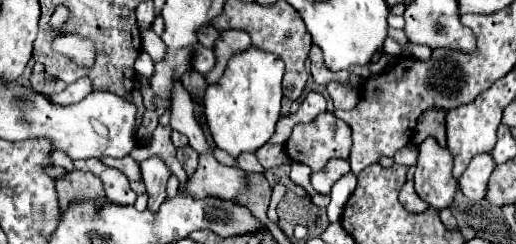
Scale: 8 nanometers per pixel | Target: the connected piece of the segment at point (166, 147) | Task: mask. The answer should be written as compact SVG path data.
M158 125L152 133L151 142L144 147L135 147L135 149L131 151L130 156L138 163L141 163L153 155L159 155L159 157L167 163L172 174L177 176L179 184L183 185L187 180L187 174L176 158L177 151L171 141L171 132L172 128L170 125Z

